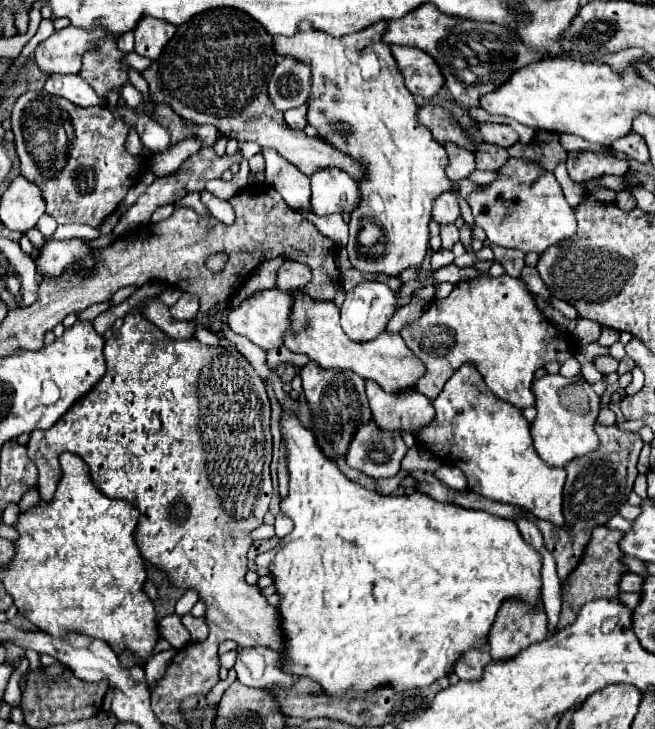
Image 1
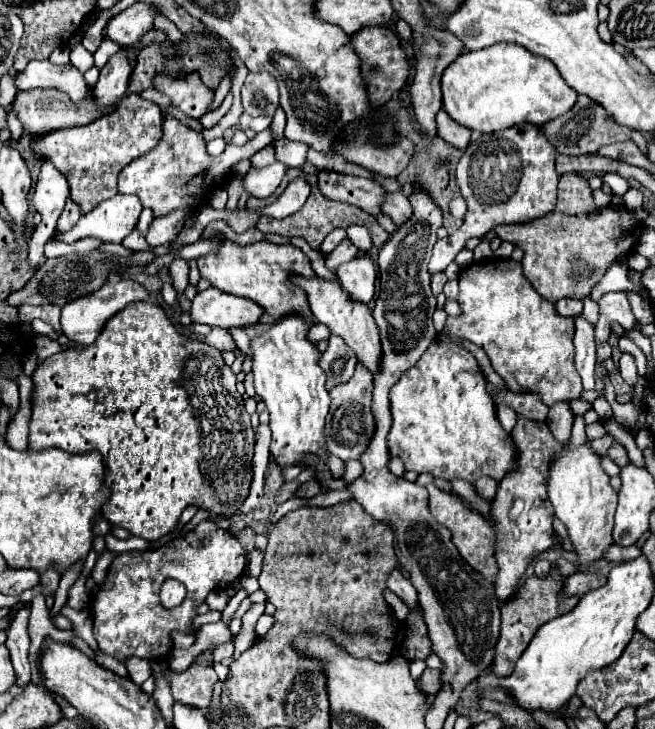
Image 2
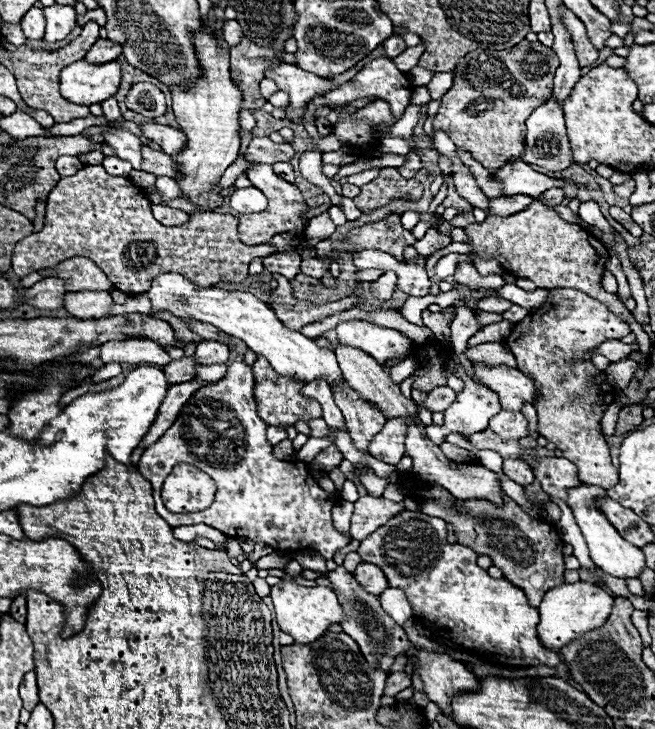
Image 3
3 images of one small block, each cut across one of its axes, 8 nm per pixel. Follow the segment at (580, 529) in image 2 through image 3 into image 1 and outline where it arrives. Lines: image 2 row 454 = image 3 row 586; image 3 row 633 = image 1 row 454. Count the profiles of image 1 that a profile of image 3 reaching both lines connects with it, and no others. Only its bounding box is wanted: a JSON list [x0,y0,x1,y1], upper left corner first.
[532,374,600,468]

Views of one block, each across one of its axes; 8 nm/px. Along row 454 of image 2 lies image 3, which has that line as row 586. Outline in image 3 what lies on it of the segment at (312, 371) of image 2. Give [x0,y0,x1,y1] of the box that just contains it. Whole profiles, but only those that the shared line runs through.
[272,580,346,644]

